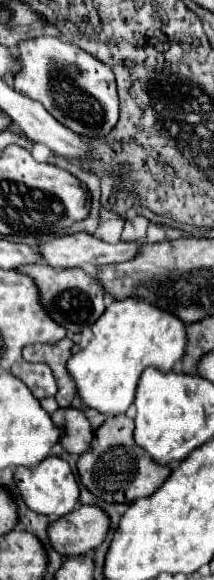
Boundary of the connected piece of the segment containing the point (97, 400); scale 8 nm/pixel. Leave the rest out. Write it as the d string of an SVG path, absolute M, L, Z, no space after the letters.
M127 297L111 303L95 321L89 345L73 353L67 363L77 385L77 393L85 405L99 413L125 413L135 399L135 387L145 367L169 371L183 357L187 345L185 329L187 325L179 317L157 309L139 297Z

